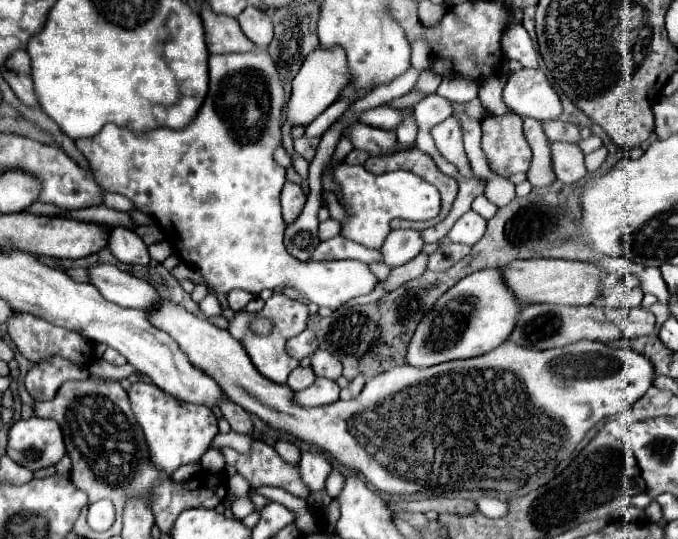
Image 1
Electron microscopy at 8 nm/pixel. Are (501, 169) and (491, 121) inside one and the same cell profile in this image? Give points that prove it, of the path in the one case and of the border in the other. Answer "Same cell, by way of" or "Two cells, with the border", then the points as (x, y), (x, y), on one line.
Same cell, by way of (496, 157)

